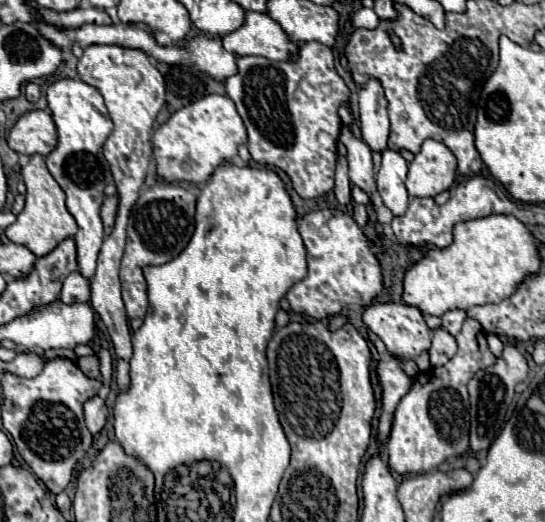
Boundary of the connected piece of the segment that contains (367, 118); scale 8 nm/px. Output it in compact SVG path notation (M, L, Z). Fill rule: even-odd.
M369 81L359 89L359 115L361 115L361 137L371 151L385 151L389 139L389 117L387 101L379 81Z

